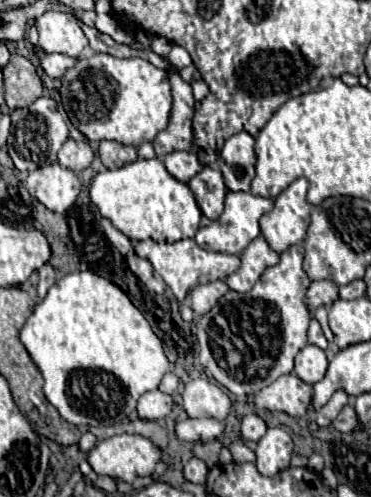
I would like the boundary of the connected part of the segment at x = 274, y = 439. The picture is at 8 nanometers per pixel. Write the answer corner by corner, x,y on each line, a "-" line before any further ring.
279,427
267,429
267,433
257,441
255,455
255,465
261,475
277,475
289,467
289,459
293,455
291,435

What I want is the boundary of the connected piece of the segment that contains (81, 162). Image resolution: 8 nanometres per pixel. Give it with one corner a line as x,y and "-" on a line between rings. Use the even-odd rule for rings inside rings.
67,139
63,143
63,147
59,149
59,165
67,167
75,173
87,169
93,161
93,151
89,147
89,143
85,141
75,141
75,139

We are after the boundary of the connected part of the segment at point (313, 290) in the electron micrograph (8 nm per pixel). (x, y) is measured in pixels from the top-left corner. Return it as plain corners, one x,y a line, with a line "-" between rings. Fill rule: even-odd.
313,281
307,289
307,307
309,311
315,311
321,305
331,307
337,297
337,285
333,281

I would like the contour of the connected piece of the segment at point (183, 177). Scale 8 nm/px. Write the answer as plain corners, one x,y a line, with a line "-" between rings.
187,151
169,153
169,155
165,155
163,163
165,163
165,169
177,181
183,181
183,183
187,183
191,177
195,177
203,169
203,165
199,163
197,155
195,153
187,153

